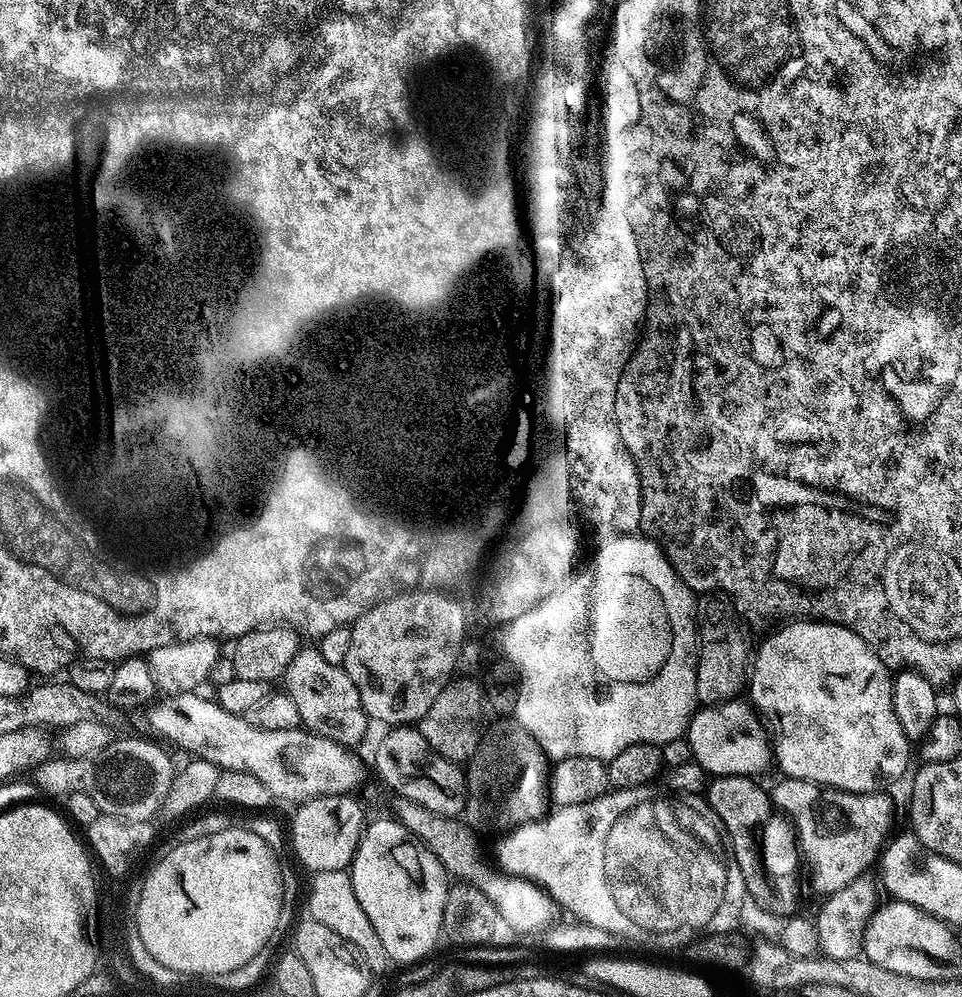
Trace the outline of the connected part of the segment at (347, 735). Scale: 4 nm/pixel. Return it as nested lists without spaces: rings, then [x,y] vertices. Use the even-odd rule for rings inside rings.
[[[304,646],[294,654],[294,662],[290,662],[290,666],[284,671],[282,688],[290,694],[290,698],[294,698],[300,723],[307,731],[345,746],[356,746],[367,734],[370,721],[358,698],[358,686],[350,682],[350,674],[346,674],[343,667],[326,662],[319,647]]]

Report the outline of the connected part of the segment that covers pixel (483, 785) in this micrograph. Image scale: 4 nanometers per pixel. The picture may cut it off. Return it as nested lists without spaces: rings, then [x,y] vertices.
[[[515,719],[497,720],[500,721],[492,729],[489,727],[483,733],[476,752],[466,764],[462,820],[473,830],[496,827],[511,830],[518,824],[529,824],[545,815],[550,804],[549,793],[546,791],[550,773],[548,757],[536,739]]]

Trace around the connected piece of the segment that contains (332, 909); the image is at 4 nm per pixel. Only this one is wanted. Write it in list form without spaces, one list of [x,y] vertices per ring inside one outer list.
[[[326,870],[317,872],[311,877],[308,884],[308,912],[307,915],[313,920],[322,922],[322,926],[328,926],[338,934],[347,944],[352,945],[358,953],[361,961],[366,965],[369,973],[384,976],[394,968],[392,960],[382,947],[378,934],[374,934],[374,928],[370,926],[370,920],[366,918],[362,908],[358,906],[358,900],[354,898],[352,879],[347,871]]]

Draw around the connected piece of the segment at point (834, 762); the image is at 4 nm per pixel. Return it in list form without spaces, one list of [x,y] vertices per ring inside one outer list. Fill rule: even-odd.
[[[796,618],[791,622],[784,622],[777,632],[772,632],[760,644],[754,652],[754,659],[750,664],[750,679],[746,684],[746,696],[757,716],[764,721],[769,733],[774,736],[774,764],[780,767],[793,782],[805,780],[814,782],[824,788],[837,788],[843,792],[878,792],[887,789],[887,784],[892,784],[908,768],[908,759],[914,756],[908,747],[910,741],[908,735],[902,730],[898,722],[898,714],[894,714],[894,702],[892,701],[893,673],[878,658],[876,651],[869,646],[856,632],[844,628],[840,624],[829,624],[811,618]]]

